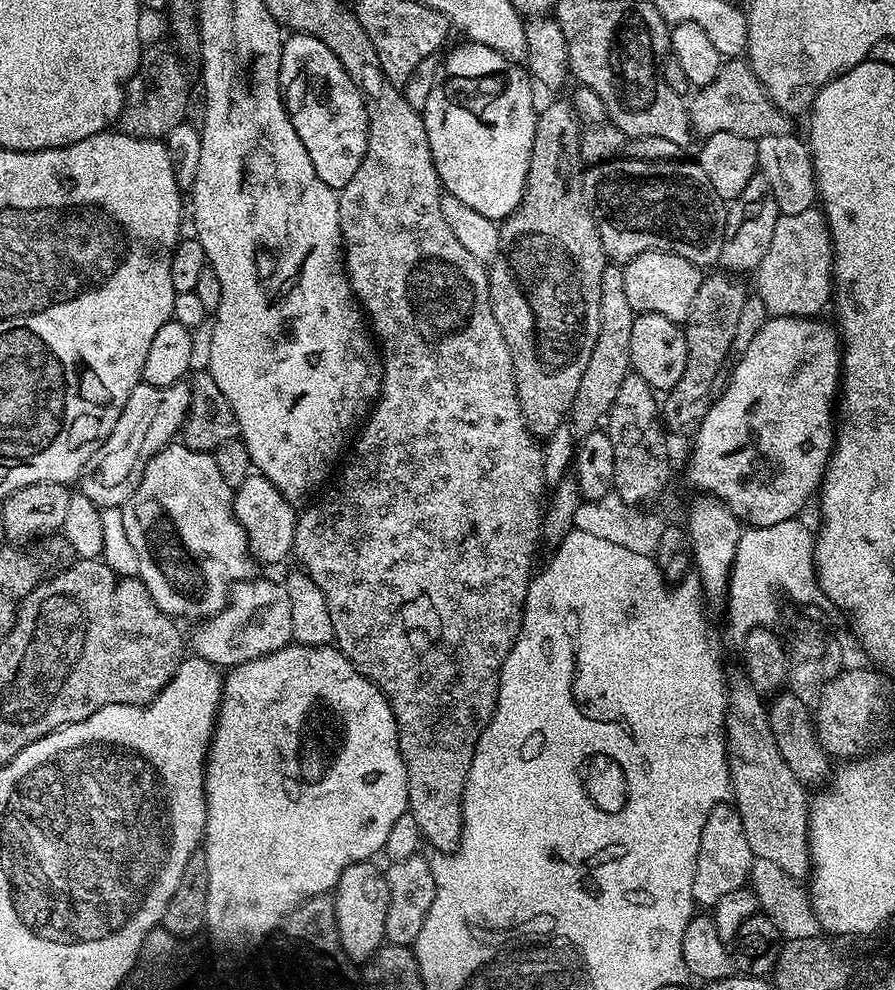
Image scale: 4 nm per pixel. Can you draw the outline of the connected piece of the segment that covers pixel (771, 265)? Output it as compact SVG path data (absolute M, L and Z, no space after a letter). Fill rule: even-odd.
M819 207L802 210L802 214L786 214L778 218L778 226L774 226L774 238L770 241L770 250L766 250L766 258L754 273L756 288L754 294L762 298L769 317L773 316L811 316L821 315L824 307L829 307L832 291L832 235L828 229L828 220Z

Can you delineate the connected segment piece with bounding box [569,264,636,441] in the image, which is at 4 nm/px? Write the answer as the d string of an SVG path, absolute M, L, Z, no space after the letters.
M618 264L605 265L602 274L602 296L599 298L598 338L569 412L570 427L577 441L584 440L585 436L597 431L617 398L619 387L630 374L630 335L635 317L636 313L627 301L623 267Z

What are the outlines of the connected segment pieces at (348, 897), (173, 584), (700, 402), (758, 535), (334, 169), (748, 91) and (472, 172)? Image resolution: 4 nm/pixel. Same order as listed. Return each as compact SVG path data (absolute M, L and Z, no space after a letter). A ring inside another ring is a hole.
M360 860L346 866L342 878L338 878L334 889L336 901L336 928L340 931L340 945L344 953L354 962L367 962L385 943L386 910L390 906L388 877L375 868L375 863Z
M182 442L163 445L159 450L149 455L139 486L120 508L122 526L126 526L126 538L138 553L138 578L150 590L150 598L168 616L199 622L218 615L228 604L232 585L253 579L258 565L248 553L248 539L232 512L234 489L218 471L215 455L195 452Z
M716 270L713 276L705 275L698 286L698 294L694 294L690 314L687 320L683 321L682 327L688 347L686 370L682 370L678 386L670 389L662 400L662 420L669 433L677 432L680 436L686 435L687 432L688 435L695 433L712 406L712 387L728 360L728 351L733 351L738 317L742 314L742 302L746 298L743 286L732 276L735 275L725 274L720 270Z
M800 518L787 520L769 528L748 526L741 531L726 597L728 616L740 627L741 633L775 625L780 616L780 592L785 592L796 604L816 604L825 599L816 580L814 532L802 521Z
M292 34L284 41L280 86L290 122L326 186L344 188L354 178L368 145L368 115L360 91L338 58L317 36Z
M728 58L723 61L714 82L699 89L696 97L688 104L688 121L692 123L693 133L703 138L714 134L738 134L742 138L757 141L766 138L766 134L786 134L792 132L789 113L782 111L768 97L768 91L758 82L747 63L740 58Z
M471 42L460 43L464 44L442 60L442 75L422 109L432 161L447 195L466 202L470 210L478 210L478 214L486 214L486 218L502 222L522 202L526 186L538 115L538 103L532 97L534 81L517 61L506 58L498 50Z

